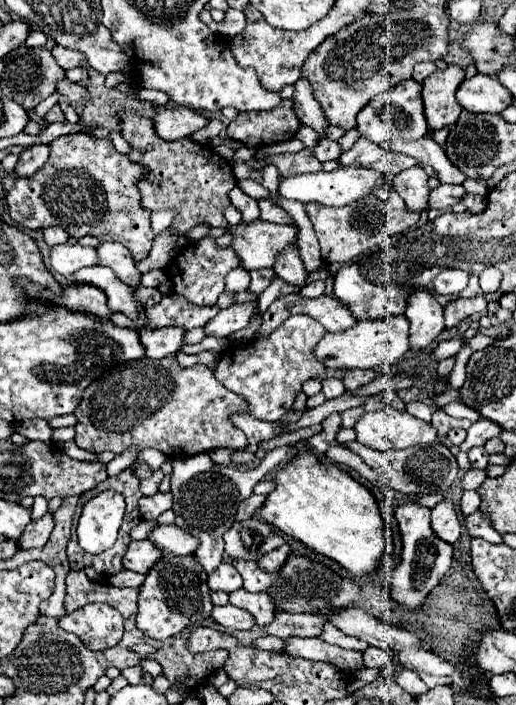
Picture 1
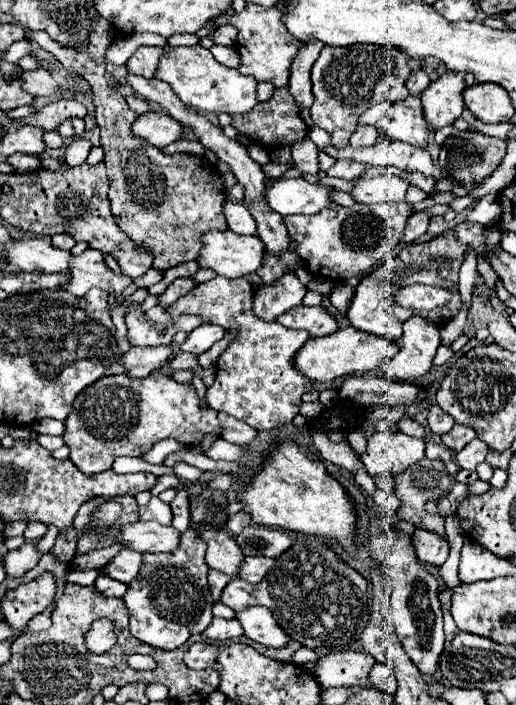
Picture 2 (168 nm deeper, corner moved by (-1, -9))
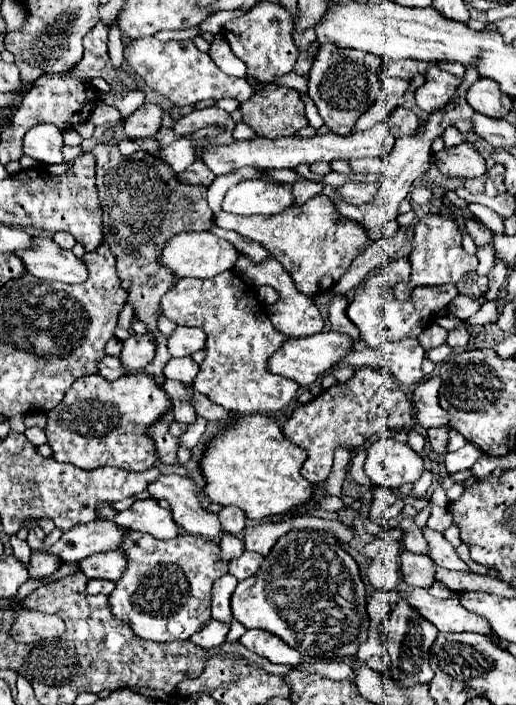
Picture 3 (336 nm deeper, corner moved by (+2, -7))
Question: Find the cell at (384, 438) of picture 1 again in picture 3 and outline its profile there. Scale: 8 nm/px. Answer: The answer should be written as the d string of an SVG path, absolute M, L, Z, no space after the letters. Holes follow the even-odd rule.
M382 437L366 451L364 473L374 485L398 489L404 483L416 481L422 471L422 457L408 443L400 443L394 437Z

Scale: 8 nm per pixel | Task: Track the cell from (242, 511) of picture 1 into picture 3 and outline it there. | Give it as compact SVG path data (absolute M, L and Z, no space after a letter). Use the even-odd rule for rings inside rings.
M222 507L220 513L218 513L218 517L220 517L220 523L222 523L222 527L224 527L226 533L238 535L246 527L246 515L238 507Z

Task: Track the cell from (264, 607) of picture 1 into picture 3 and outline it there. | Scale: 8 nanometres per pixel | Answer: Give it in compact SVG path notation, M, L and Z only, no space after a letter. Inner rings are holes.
M248 629L242 639L240 639L250 651L270 659L272 663L288 663L288 665L296 665L302 661L302 655L292 649L290 645L286 645L280 637L266 633L264 629Z

